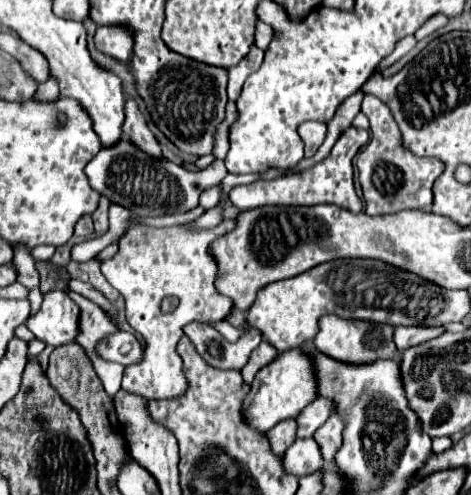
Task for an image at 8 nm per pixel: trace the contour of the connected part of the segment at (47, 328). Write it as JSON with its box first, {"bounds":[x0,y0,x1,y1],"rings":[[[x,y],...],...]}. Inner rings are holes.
{"bounds":[25,290,79,346],"rings":[[[51,290],[43,294],[43,306],[37,316],[27,318],[25,324],[45,344],[63,346],[75,342],[79,334],[79,308],[67,292]]]}

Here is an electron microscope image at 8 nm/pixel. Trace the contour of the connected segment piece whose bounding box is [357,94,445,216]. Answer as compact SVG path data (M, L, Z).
M365 94L361 112L371 122L371 140L369 144L357 154L357 170L359 170L359 184L363 190L365 200L365 212L369 216L381 216L381 214L395 214L405 208L421 208L429 210L433 204L433 182L443 174L445 166L437 158L421 158L411 154L401 140L399 126L387 108L379 98Z

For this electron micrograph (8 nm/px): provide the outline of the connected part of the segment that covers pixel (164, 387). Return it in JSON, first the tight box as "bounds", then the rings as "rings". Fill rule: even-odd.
{"bounds":[101,218,235,400],"rings":[[[235,218],[225,220],[217,224],[215,228],[207,230],[197,230],[197,228],[187,228],[187,226],[171,226],[171,228],[153,228],[153,226],[143,226],[143,224],[129,224],[125,234],[117,240],[119,252],[101,264],[101,272],[107,278],[107,282],[117,288],[127,304],[127,322],[131,328],[135,328],[139,334],[143,334],[147,346],[145,346],[145,358],[143,362],[135,366],[127,366],[125,376],[123,376],[123,390],[145,396],[149,400],[167,400],[167,398],[179,398],[181,394],[187,392],[187,378],[183,374],[183,360],[179,358],[175,346],[183,336],[183,326],[189,322],[207,322],[207,324],[217,324],[227,318],[227,314],[233,308],[231,298],[223,296],[215,288],[215,276],[217,276],[217,262],[211,254],[211,244],[215,238],[221,238],[223,234],[231,232],[235,228]],[[175,294],[181,304],[169,312],[161,312],[161,300],[165,296]]]}

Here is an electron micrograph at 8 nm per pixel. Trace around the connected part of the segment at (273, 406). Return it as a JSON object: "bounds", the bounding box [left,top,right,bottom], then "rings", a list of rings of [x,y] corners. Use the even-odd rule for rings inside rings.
{"bounds":[245,348,317,432],"rings":[[[295,348],[289,352],[281,352],[271,364],[261,368],[251,384],[251,392],[245,404],[247,422],[259,432],[271,430],[281,420],[297,418],[305,406],[309,406],[315,398],[317,382],[315,382],[315,366],[311,366],[311,358],[307,358],[307,350]]]}

